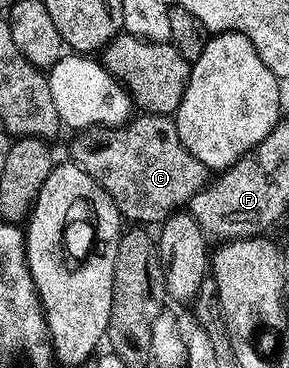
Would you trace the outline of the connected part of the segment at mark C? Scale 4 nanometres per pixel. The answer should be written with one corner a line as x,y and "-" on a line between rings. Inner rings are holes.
138,113
130,117
122,126
107,126
104,128
90,128
78,133
77,139
69,146
68,157
74,166
78,166
91,180
95,180
111,196
111,200
117,205
117,211
122,219
131,221
133,224
160,224
170,214
180,208
188,207
189,202
210,181
210,171
205,169
191,152
179,140
177,135
177,123
168,114

